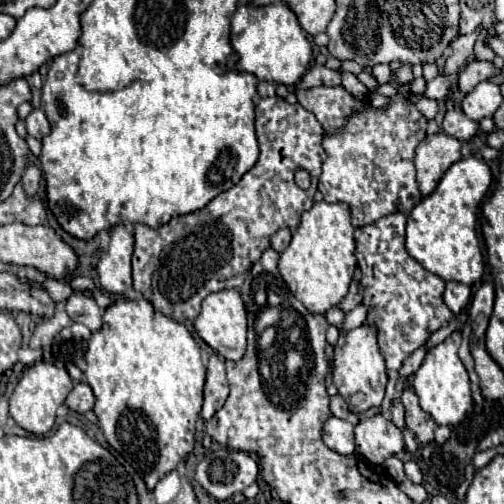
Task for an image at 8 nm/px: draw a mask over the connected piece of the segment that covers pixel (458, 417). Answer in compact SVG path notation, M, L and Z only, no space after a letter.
M454 332L442 344L434 346L426 354L420 370L414 374L412 388L414 388L416 396L420 398L420 406L434 418L434 422L438 426L456 426L456 424L460 424L464 420L466 412L472 408L472 394L470 394L468 372L466 372L464 364L458 358L460 340L462 340L460 334Z

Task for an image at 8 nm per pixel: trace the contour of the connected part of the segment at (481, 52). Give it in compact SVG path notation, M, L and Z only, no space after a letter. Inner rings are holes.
M484 28L484 30L480 32L480 36L478 36L478 40L476 40L476 46L474 46L474 58L478 58L478 60L486 60L486 62L492 62L496 54L492 54L492 50L488 50L486 40L488 40L488 28Z

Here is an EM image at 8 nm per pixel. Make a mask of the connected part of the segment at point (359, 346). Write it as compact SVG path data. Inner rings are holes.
M360 326L338 338L334 346L334 384L338 394L346 400L350 412L364 412L372 406L380 406L386 380L384 358L376 346L376 330L372 330L372 326Z

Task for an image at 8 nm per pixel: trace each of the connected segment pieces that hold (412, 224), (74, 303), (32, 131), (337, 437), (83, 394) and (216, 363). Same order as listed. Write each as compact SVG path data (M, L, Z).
M474 156L466 160L462 158L446 170L436 190L422 198L408 216L406 222L408 254L444 282L454 280L472 286L482 278L484 262L476 236L476 210L482 198L486 196L490 182L492 182L490 168L482 160Z
M72 292L72 296L66 300L66 312L74 322L88 326L92 332L100 330L102 326L102 310L94 302L94 298L82 292Z
M34 108L34 110L26 116L24 122L26 122L28 134L34 136L34 138L38 138L38 140L42 140L42 138L50 132L50 122L48 122L48 118L46 118L46 114L44 114L42 108Z
M330 416L324 422L322 438L324 438L324 444L328 448L336 450L338 454L352 454L356 450L356 446L354 446L354 426L346 420L336 418L336 416Z
M78 382L78 384L72 388L72 392L68 394L66 406L68 406L70 410L80 412L80 414L92 410L92 406L94 406L94 392L92 392L92 388L90 388L86 382Z
M216 354L208 360L208 372L206 372L206 384L204 384L204 404L200 410L200 416L204 420L210 420L220 406L224 406L228 398L228 380L226 380L226 368L224 360Z

